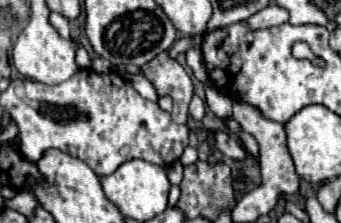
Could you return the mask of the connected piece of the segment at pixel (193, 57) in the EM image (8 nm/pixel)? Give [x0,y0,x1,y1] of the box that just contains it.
[186,47,208,81]

